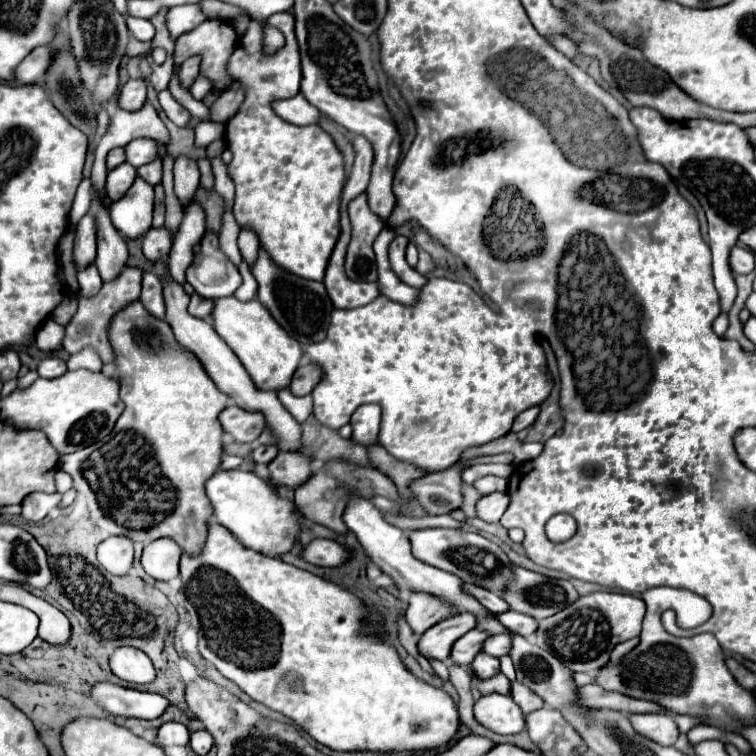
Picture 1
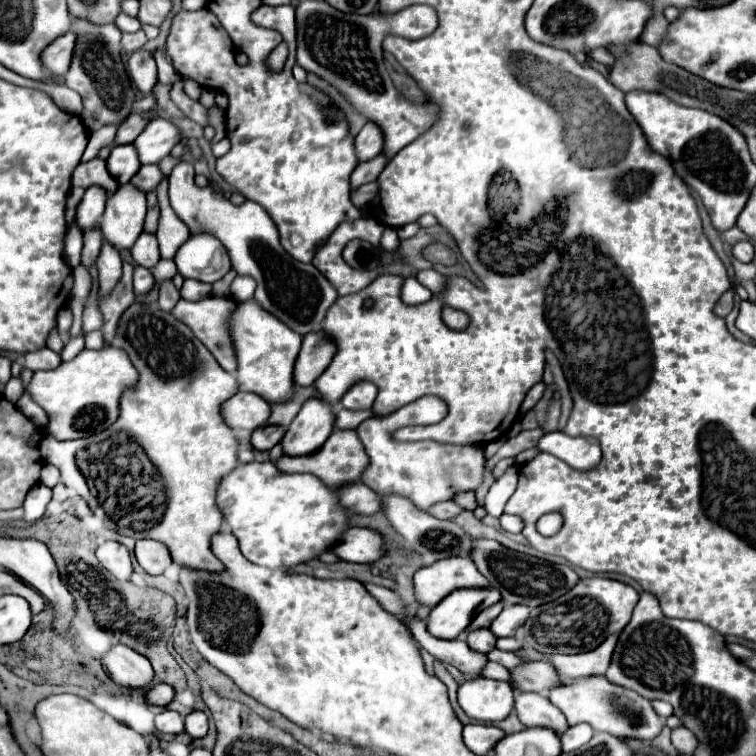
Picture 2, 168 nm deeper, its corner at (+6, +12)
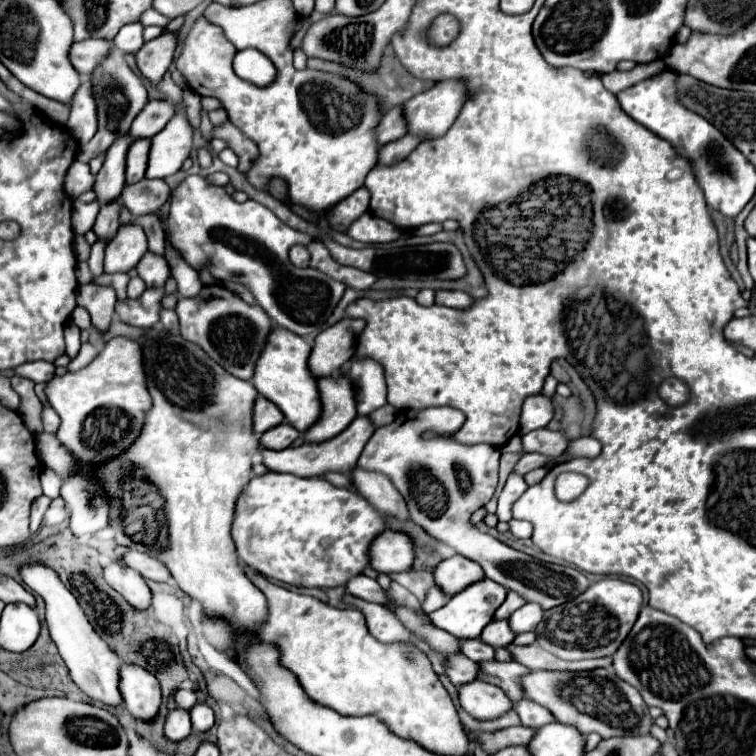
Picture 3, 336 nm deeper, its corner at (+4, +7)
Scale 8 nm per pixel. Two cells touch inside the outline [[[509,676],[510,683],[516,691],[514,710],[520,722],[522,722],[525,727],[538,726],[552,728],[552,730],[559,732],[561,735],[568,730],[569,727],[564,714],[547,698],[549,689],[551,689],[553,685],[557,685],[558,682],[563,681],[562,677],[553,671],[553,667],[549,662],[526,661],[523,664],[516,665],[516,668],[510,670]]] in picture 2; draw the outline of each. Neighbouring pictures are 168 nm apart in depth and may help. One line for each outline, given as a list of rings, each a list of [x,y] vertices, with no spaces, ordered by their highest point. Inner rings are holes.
[[[526,661],[509,671],[510,683],[517,693],[548,695],[549,689],[562,682],[549,662]]]
[[[516,692],[514,710],[525,727],[552,728],[561,735],[569,728],[564,714],[547,695]]]

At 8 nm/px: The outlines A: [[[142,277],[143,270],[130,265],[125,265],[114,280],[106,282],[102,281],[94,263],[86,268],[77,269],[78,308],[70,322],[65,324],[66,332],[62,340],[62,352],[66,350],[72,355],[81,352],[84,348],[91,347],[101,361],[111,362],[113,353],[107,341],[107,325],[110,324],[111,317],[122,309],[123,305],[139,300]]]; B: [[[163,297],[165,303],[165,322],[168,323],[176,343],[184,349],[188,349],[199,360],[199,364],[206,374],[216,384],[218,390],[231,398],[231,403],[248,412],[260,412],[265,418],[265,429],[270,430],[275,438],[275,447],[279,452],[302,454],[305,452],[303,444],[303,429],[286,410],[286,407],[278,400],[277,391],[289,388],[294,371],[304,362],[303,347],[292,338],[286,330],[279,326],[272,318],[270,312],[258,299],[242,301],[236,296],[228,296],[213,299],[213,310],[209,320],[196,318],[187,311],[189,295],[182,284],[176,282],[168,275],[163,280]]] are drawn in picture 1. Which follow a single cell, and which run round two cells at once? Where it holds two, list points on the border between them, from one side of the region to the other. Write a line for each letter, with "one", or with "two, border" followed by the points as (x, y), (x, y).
A: two, border (103, 282), (95, 295), (90, 298), (78, 298)
B: two, border (209, 319), (211, 327), (237, 357), (253, 383), (262, 389), (274, 389), (276, 391)

